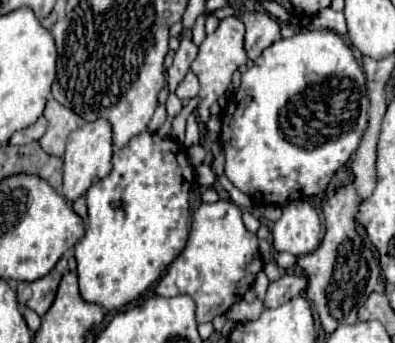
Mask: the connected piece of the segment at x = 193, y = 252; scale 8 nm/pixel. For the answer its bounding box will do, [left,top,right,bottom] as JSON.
[156,200,262,324]

